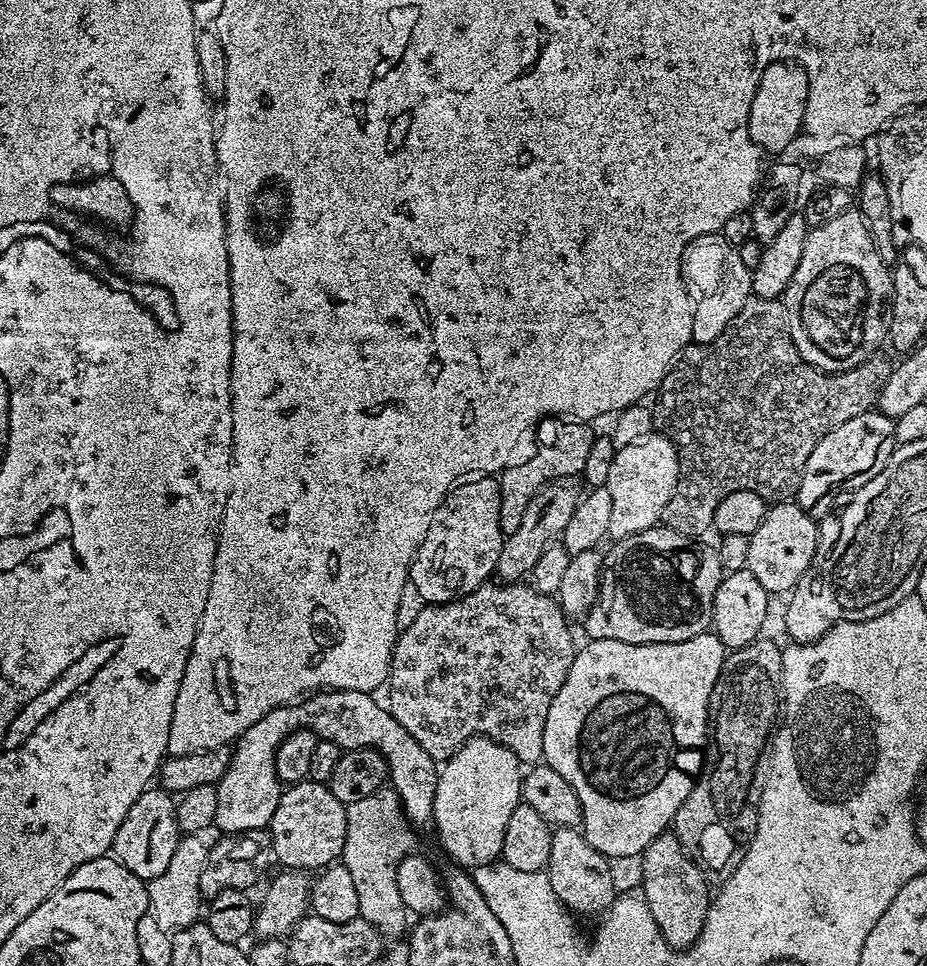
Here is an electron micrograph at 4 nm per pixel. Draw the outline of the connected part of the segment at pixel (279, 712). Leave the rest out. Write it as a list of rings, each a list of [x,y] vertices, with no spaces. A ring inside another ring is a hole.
[[[341,688],[317,690],[282,708],[270,710],[270,714],[258,718],[258,722],[254,722],[254,726],[250,726],[250,730],[246,730],[235,740],[228,758],[226,774],[222,774],[222,778],[215,784],[218,794],[218,810],[214,821],[215,831],[218,830],[217,833],[220,834],[235,834],[268,828],[271,825],[274,810],[278,810],[282,791],[280,779],[272,765],[272,758],[278,754],[278,746],[282,746],[284,739],[299,728],[309,728],[310,731],[316,733],[319,739],[333,740],[341,750],[372,748],[380,753],[388,764],[390,787],[398,794],[404,816],[408,819],[409,824],[413,826],[431,825],[438,775],[437,761],[432,760],[430,754],[426,754],[426,750],[422,750],[422,746],[418,746],[418,742],[414,742],[413,736],[403,726],[398,726],[398,722],[390,715],[387,707],[381,701],[379,704],[375,700],[376,698],[375,695],[356,690],[342,690]]]

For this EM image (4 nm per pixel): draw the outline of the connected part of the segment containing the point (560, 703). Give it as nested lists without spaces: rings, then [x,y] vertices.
[[[709,630],[694,638],[678,642],[674,646],[667,644],[631,644],[617,640],[589,639],[588,645],[581,647],[570,666],[570,674],[566,674],[566,682],[562,682],[562,690],[554,694],[554,702],[550,702],[550,714],[546,714],[546,730],[542,730],[543,763],[550,765],[578,794],[578,802],[582,802],[582,831],[586,842],[594,846],[604,856],[613,861],[624,860],[627,856],[639,857],[658,838],[661,833],[669,831],[673,818],[678,814],[678,806],[686,802],[694,781],[699,777],[704,766],[704,753],[710,735],[708,719],[708,703],[710,694],[720,677],[724,665],[726,649],[717,638],[715,631]]]

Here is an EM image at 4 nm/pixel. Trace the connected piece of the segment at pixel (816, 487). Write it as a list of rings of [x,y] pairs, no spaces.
[[[863,412],[858,418],[850,418],[850,422],[842,422],[842,426],[821,438],[810,452],[797,488],[797,504],[804,511],[812,512],[816,504],[834,488],[848,494],[866,486],[870,478],[882,474],[897,446],[895,419],[885,412]]]

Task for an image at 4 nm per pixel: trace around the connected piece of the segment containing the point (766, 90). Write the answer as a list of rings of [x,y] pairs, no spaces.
[[[781,62],[766,66],[762,78],[758,82],[758,90],[754,94],[754,102],[750,106],[750,118],[748,119],[748,133],[750,138],[765,153],[784,152],[796,140],[796,135],[801,135],[804,127],[804,115],[808,102],[804,95],[808,91],[808,75],[806,70],[795,62]]]

